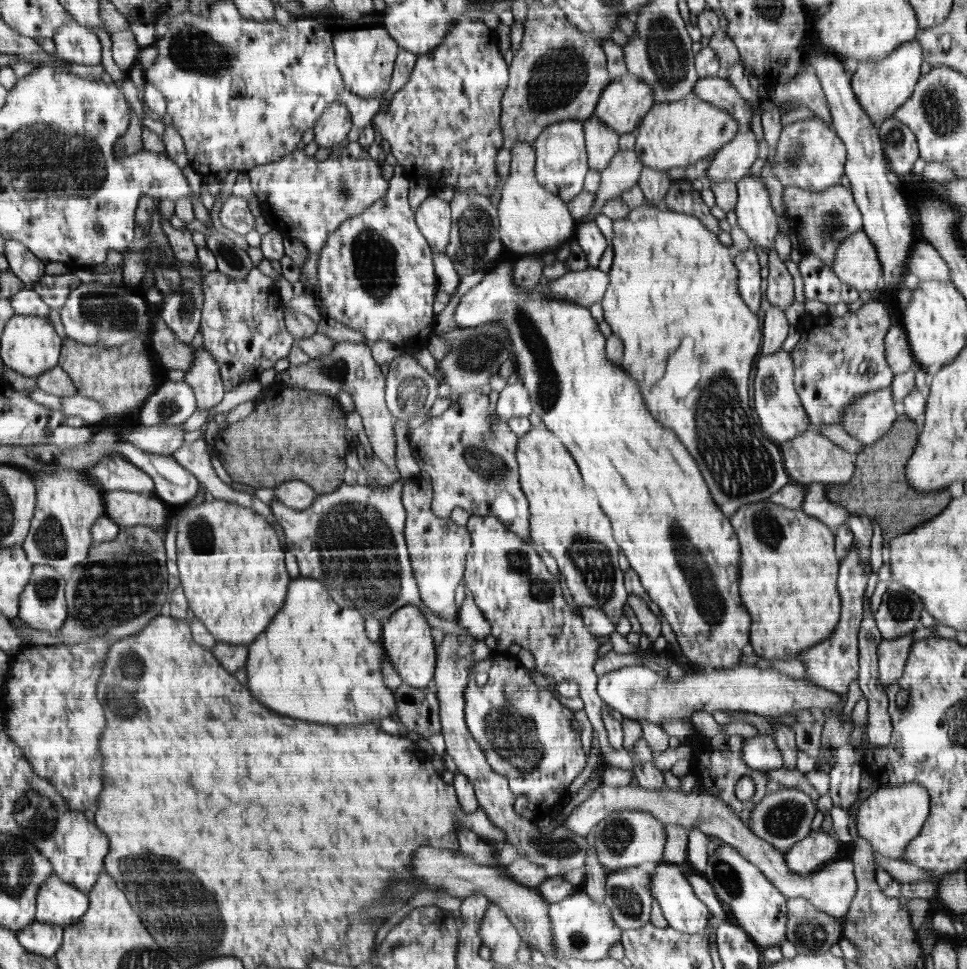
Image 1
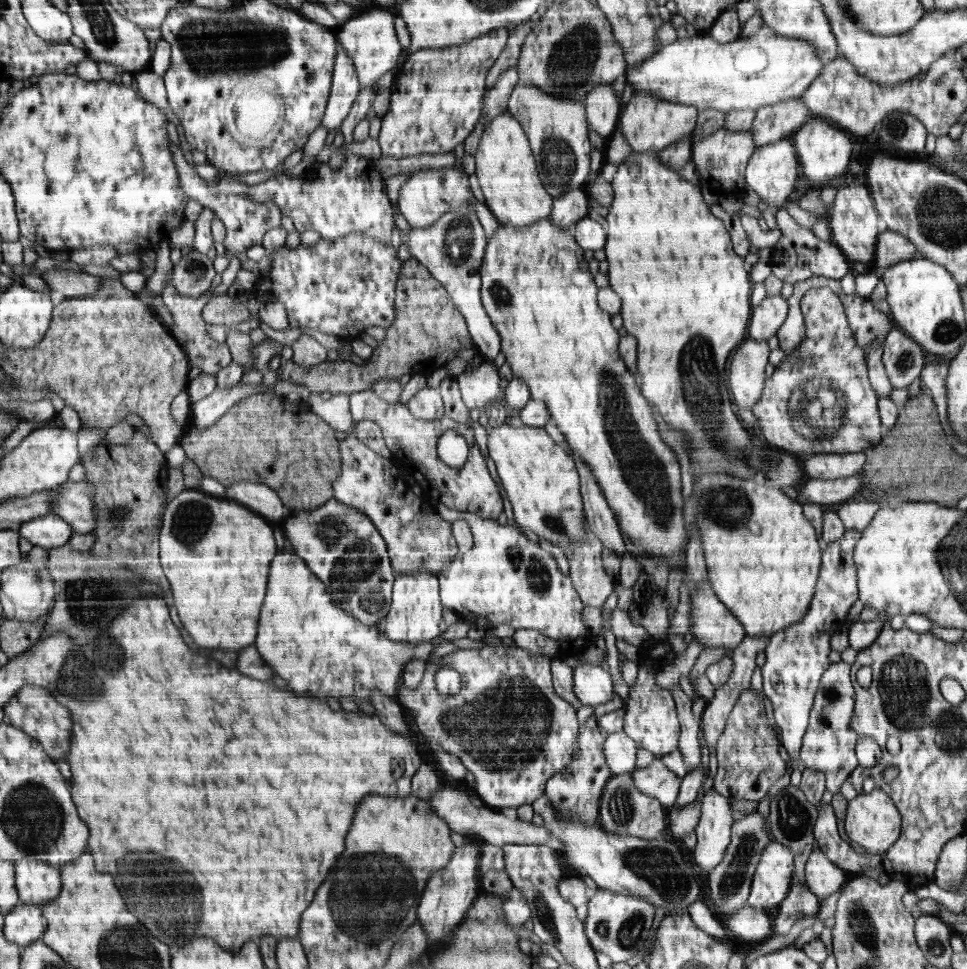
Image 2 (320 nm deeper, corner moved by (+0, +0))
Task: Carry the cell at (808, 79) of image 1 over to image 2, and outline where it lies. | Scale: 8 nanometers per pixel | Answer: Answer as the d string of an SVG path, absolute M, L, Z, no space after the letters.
M762 25L752 36L738 38L727 43L719 43L706 32L694 37L679 38L663 46L656 54L632 69L626 78L634 93L656 95L667 101L694 105L698 111L706 108L728 112L730 110L757 110L767 104L776 104L786 99L801 98L803 92L821 73L823 62L812 43L804 39L788 38L770 31Z

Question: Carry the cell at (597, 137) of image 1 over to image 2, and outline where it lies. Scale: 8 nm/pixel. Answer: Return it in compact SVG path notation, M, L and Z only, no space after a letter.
M612 85L598 86L585 100L585 115L598 134L608 140L615 132L622 105L618 102Z

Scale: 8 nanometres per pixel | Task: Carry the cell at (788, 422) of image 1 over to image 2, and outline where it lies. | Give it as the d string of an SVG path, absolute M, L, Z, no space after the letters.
M754 339L746 340L734 351L729 385L739 407L751 410L758 404L770 370L769 354L767 342Z

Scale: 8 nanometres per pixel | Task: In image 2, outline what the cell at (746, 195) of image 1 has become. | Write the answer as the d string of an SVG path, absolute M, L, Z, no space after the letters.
M791 138L755 147L744 176L745 184L760 197L761 205L773 211L785 206L800 177L801 169L798 166L798 157Z

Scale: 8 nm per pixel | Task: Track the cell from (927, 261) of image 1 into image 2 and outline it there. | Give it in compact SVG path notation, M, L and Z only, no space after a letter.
M883 228L880 230L878 242L874 247L873 264L875 266L891 267L920 256L915 244L910 243L904 236Z

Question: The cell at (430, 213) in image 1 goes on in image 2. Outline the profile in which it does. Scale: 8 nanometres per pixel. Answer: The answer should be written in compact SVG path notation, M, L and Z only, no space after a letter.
M455 167L434 168L430 170L414 171L412 176L402 184L398 192L397 206L402 215L413 228L430 228L440 216L454 210L462 210L462 206L472 205L480 225L484 229L487 238L497 235L501 228L500 222L494 217L493 211L487 205L478 202L472 196L471 186L468 186L469 176L464 172L458 172Z

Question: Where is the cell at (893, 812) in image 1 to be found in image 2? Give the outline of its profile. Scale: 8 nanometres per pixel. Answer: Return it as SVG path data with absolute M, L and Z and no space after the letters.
M882 790L858 795L849 801L845 816L846 836L874 855L884 854L898 840L901 833L901 814L893 800Z

